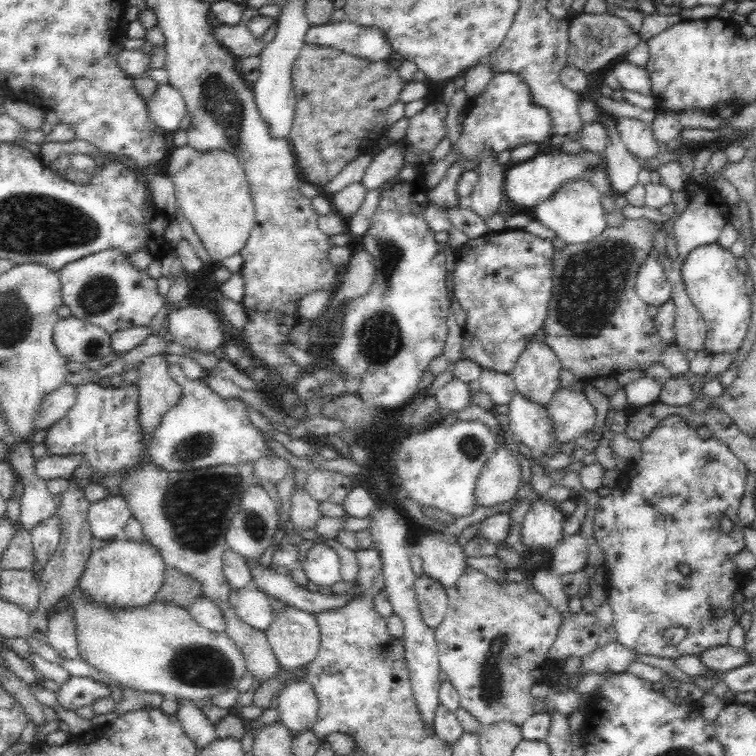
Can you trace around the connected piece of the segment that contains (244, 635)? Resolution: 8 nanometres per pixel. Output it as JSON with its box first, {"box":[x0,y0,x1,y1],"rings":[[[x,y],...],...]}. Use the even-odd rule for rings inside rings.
{"box":[94,457,283,685],"rings":[[[144,457],[129,469],[95,475],[94,482],[102,486],[108,495],[114,494],[118,490],[118,494],[126,501],[131,518],[142,527],[145,542],[151,544],[159,552],[166,567],[178,569],[200,582],[202,594],[214,601],[224,613],[227,624],[225,633],[241,650],[244,661],[246,661],[247,671],[253,676],[253,680],[261,685],[268,680],[274,680],[276,676],[281,674],[283,670],[267,642],[265,631],[248,626],[234,611],[234,607],[229,601],[229,586],[223,573],[222,556],[229,548],[226,542],[226,532],[228,532],[232,520],[241,510],[242,494],[253,484],[253,464],[200,468],[198,472],[190,472],[190,470],[166,471],[166,469],[158,467],[154,461]]]}

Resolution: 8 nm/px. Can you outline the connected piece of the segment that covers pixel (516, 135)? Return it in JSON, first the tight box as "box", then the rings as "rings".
{"box":[427,72,552,208],"rings":[[[499,72],[490,80],[490,84],[474,98],[470,98],[471,101],[464,106],[463,121],[460,128],[459,139],[455,142],[455,156],[454,164],[448,166],[448,170],[442,178],[442,180],[433,188],[428,191],[427,197],[430,203],[439,206],[440,208],[456,208],[460,206],[460,195],[458,195],[458,181],[464,174],[465,164],[467,160],[474,160],[478,158],[478,154],[482,154],[484,150],[489,152],[506,152],[513,148],[516,148],[522,144],[541,144],[552,137],[551,132],[551,118],[547,108],[536,104],[536,101],[532,98],[530,87],[526,84],[526,81],[515,72]]]}

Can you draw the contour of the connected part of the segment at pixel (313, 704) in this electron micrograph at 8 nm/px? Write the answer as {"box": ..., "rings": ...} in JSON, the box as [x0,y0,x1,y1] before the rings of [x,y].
{"box":[277,679,320,734],"rings":[[[305,679],[290,681],[278,692],[277,712],[280,716],[279,722],[282,723],[292,734],[306,730],[312,730],[317,719],[317,712],[320,706],[314,687]]]}

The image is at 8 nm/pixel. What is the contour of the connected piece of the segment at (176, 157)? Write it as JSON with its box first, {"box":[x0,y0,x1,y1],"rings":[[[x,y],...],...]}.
{"box":[166,144,256,262],"rings":[[[187,144],[175,146],[168,156],[166,172],[168,172],[168,178],[171,178],[173,182],[177,206],[182,209],[184,216],[190,222],[204,248],[206,248],[211,262],[219,262],[224,258],[230,258],[230,256],[238,254],[246,246],[246,242],[252,234],[252,228],[256,225],[256,209],[244,169],[235,160],[234,156],[223,150],[198,152]]]}

